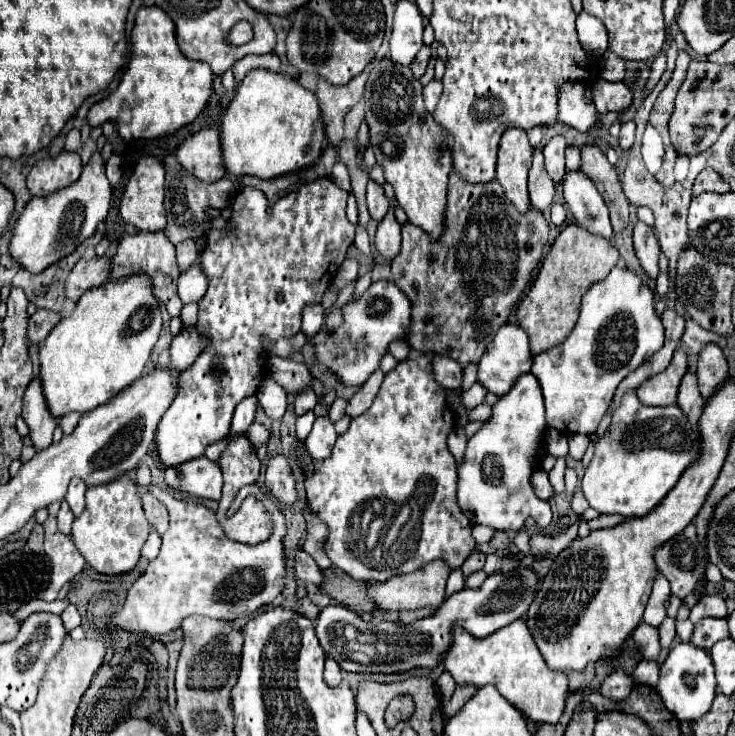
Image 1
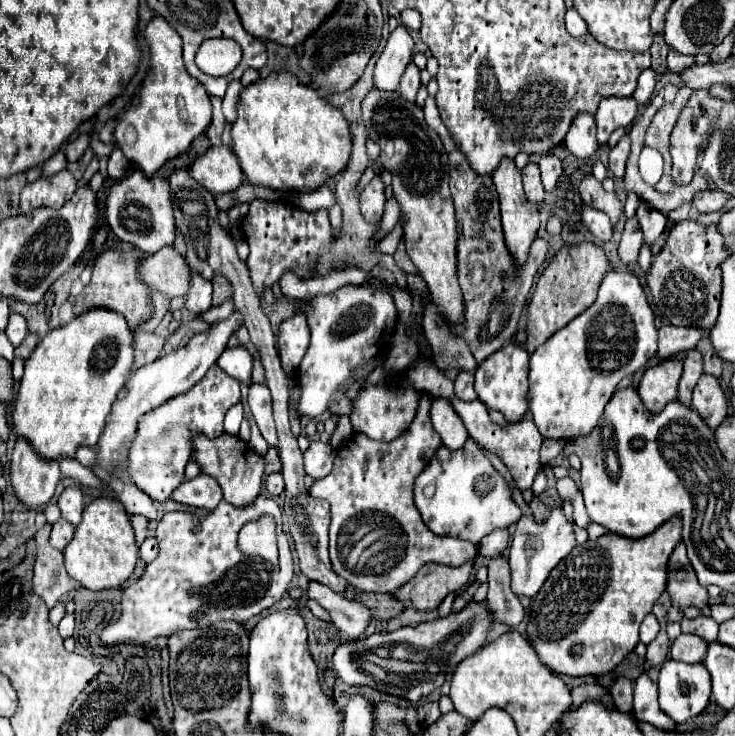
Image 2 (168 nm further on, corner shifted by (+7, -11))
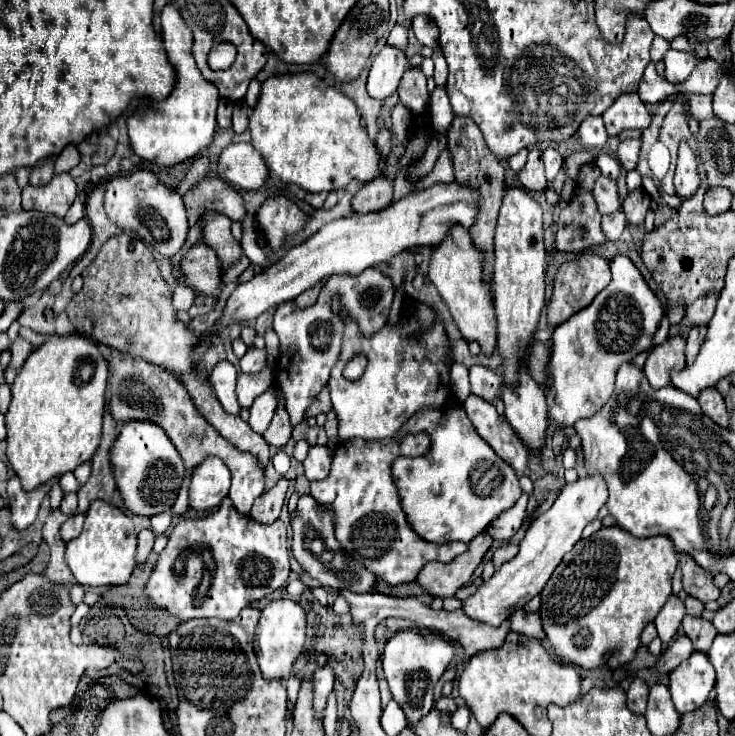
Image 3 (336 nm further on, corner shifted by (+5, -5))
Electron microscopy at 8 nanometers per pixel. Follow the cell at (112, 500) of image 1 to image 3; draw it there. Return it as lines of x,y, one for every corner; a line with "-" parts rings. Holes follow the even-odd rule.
93,500
85,514
83,532
75,540
67,542
65,562
79,584
117,586
125,584
133,574
133,568
137,564
135,548
137,548
137,534
131,516
113,504
107,504
103,500

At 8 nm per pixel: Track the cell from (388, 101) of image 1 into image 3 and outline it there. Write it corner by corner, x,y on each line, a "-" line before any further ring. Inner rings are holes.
461,224
451,226
445,240
433,246
429,260
429,280
439,290
463,338
477,340
483,352
491,354
497,340
497,322
495,322
491,292
487,286
483,286
481,280
481,254
475,250
469,232

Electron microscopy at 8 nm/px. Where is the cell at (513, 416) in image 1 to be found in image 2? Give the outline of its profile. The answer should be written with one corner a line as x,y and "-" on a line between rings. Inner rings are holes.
469,438
459,450
441,446
433,460
417,476
413,484
413,496
423,522
433,534
453,536
473,544
479,544
483,536
497,528
509,528
523,516
509,492
509,484
491,466
489,458
473,442
473,438

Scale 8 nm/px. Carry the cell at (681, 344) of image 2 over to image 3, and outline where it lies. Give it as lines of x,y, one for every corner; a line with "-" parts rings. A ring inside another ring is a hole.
709,294
707,298
699,298
695,300
691,306
687,306
685,310
685,324
687,326
707,326
709,320
713,318
715,312
715,304
717,304
717,296

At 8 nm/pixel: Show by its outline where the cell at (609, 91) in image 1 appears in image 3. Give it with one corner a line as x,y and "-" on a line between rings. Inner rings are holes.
621,94
605,112
603,122
609,136
617,136
625,128
647,128
651,114
637,94

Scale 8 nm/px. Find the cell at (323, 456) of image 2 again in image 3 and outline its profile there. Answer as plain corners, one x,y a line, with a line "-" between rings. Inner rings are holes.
311,446
309,454
303,462
305,466
305,476
309,480
323,480
327,478
329,470
331,470
331,448
329,446

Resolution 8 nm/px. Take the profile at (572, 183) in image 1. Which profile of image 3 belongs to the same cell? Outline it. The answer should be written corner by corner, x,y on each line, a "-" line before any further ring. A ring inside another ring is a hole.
623,212
607,214
607,216
603,216
603,220
601,220
601,230
603,230
603,234
605,234
607,240
615,242
615,240
619,240
625,224
627,224
627,220
625,220
625,214
623,214

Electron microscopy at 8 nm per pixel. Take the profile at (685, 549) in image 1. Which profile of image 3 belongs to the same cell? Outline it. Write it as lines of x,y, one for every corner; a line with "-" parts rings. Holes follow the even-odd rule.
683,552
681,556
681,570
683,570
683,590
701,600
701,602
711,602
711,600
717,600
719,596
719,590
713,586
713,576
703,570
693,558
691,554

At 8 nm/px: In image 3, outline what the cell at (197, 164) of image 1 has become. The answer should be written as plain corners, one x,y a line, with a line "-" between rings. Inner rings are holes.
229,144
223,148
219,162
217,162
217,174
243,190
259,190
259,186
265,182
267,166
259,152
251,144

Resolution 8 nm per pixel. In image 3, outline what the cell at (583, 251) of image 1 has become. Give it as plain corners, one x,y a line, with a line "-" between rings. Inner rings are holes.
585,252
585,254
581,254
581,258
561,264
557,270
555,282
553,282
551,300
547,304
547,324
559,326
567,318
571,318
575,312
589,306
591,300
595,298
595,294
599,294
609,284
609,280
611,280
609,260
605,260
603,256
599,256
595,252

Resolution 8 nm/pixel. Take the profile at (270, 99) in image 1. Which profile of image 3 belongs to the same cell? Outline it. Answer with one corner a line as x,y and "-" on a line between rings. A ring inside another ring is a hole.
313,72
269,76
261,84
261,94
257,104
251,108
249,130
251,130
251,146
263,156
273,180
279,180
283,184
295,184
307,192
321,192
321,190
331,192
347,188
349,180
353,178
359,178
359,182
363,184
369,182
369,178
381,174
379,152
375,148
375,142
371,142
371,138
361,126
361,116
357,114
357,106
335,86
329,86

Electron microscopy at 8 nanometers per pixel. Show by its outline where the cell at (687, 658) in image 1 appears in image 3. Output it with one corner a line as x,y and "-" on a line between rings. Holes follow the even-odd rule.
695,652
687,662
669,672
669,692
679,714
703,706
713,686
715,668
703,652

